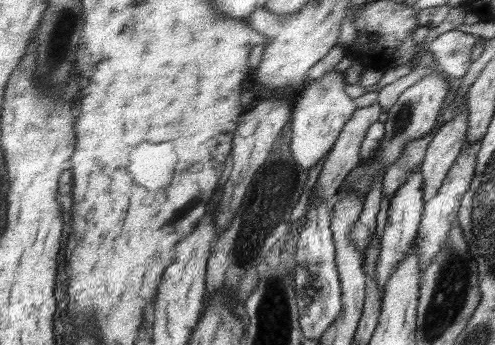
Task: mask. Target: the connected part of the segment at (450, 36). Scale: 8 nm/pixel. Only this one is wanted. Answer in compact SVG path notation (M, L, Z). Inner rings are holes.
M453 29L434 37L434 40L428 43L427 52L437 58L439 68L446 72L448 77L462 78L473 62L470 56L476 43L476 35Z

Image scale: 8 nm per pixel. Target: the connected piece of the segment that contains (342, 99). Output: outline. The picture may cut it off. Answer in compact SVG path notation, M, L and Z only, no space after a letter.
M333 69L319 79L314 79L302 89L293 103L291 127L291 155L307 172L332 148L343 126L357 111L354 99L348 96L344 73Z

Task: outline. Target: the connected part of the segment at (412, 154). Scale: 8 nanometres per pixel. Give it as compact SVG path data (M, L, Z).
M430 132L422 138L406 142L402 154L387 166L382 176L382 198L394 198L398 188L408 184L408 175L421 168L425 150L432 139L433 134Z

